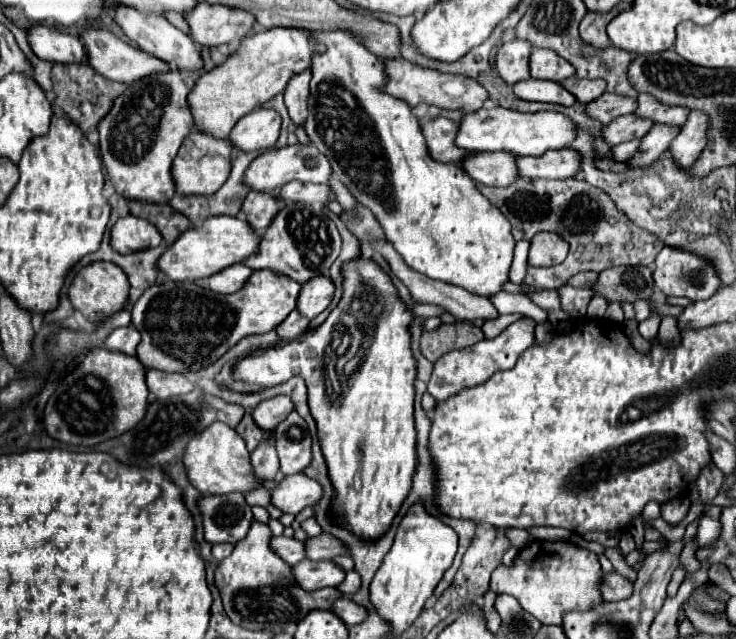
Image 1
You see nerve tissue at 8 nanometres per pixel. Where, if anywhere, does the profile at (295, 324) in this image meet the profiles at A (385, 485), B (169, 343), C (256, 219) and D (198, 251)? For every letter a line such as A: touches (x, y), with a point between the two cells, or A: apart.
A: touches (295, 339)
B: touches (285, 318)
C: apart
D: apart

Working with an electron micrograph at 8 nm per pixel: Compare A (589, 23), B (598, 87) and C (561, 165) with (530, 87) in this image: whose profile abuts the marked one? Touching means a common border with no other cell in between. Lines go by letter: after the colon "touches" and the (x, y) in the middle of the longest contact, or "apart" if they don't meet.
A: apart
B: touches (569, 91)
C: apart

